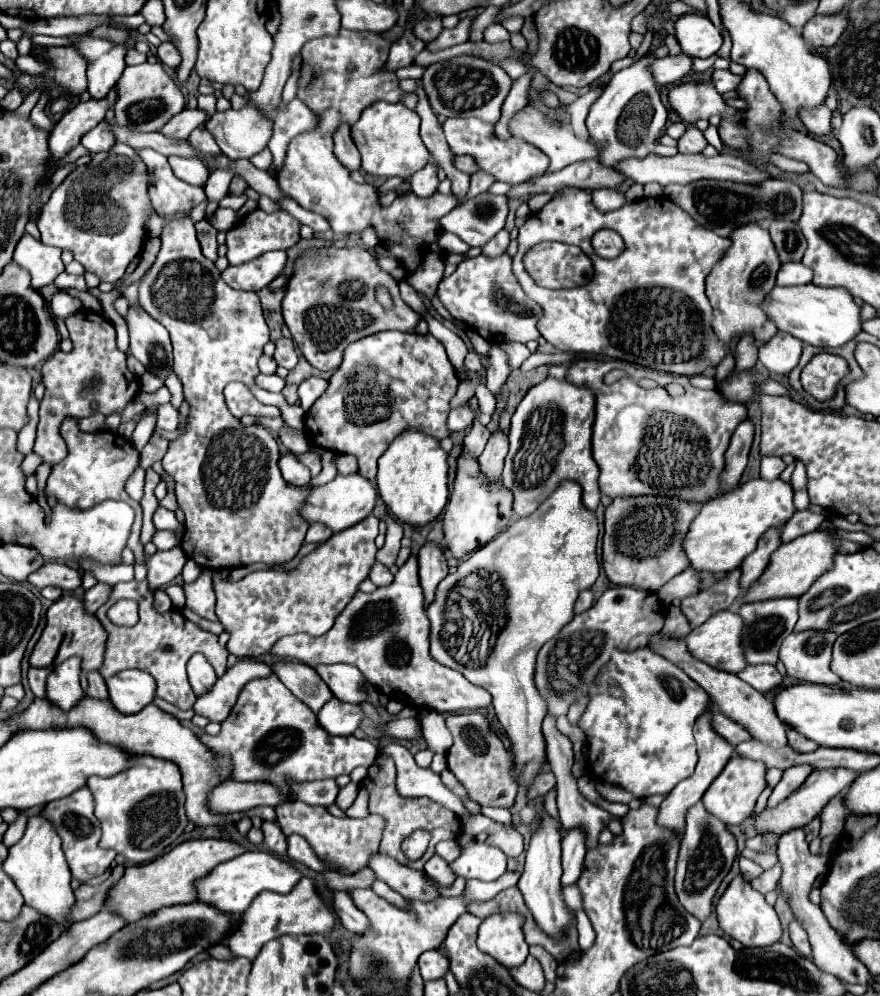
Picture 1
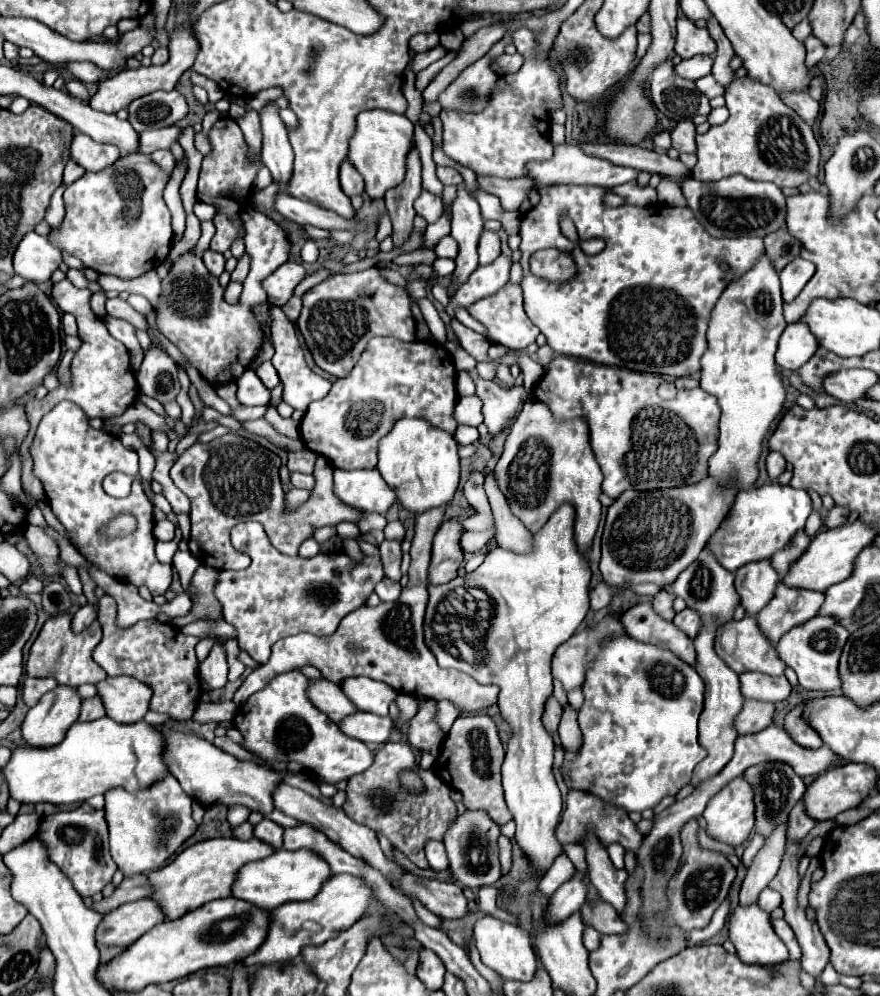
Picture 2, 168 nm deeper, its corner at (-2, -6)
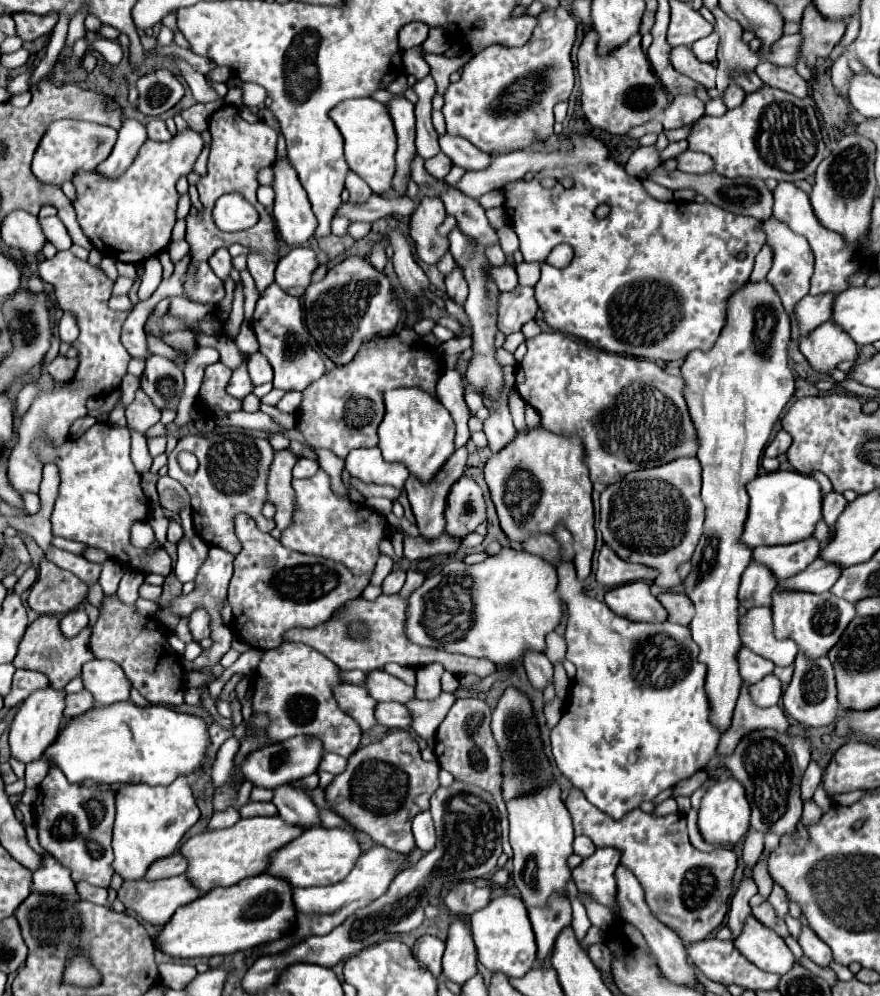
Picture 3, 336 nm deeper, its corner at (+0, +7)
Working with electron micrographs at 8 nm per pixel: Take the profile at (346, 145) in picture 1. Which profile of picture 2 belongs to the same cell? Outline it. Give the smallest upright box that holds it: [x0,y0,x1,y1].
[340,160,364,196]

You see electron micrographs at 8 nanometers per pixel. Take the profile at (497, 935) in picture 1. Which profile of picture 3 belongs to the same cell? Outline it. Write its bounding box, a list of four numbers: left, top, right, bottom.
[470,895,536,977]

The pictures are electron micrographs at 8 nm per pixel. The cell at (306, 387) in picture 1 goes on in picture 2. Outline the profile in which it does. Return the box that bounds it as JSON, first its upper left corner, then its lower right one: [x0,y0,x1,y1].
[270,306,330,410]

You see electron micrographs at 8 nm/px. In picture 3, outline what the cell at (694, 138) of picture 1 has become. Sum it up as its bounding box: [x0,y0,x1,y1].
[662,95,704,129]

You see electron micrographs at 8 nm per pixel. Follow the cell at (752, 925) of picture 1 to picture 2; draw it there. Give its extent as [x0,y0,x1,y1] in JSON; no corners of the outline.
[728,904,788,964]

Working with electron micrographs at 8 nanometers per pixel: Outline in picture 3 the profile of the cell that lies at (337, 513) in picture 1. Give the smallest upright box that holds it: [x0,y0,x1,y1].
[346,447,410,489]

